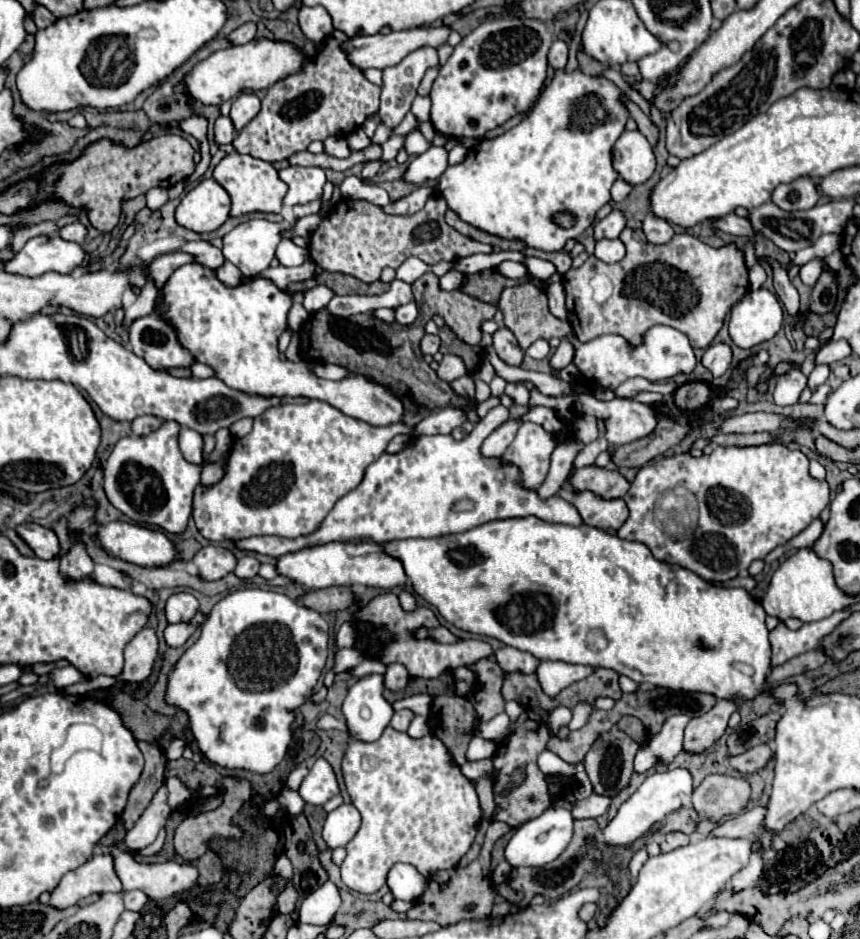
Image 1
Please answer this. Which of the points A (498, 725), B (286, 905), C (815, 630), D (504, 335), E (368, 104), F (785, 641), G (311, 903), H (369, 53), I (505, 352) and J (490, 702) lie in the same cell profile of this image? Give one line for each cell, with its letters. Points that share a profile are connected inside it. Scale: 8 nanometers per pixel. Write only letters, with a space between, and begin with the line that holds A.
A
B
C F
D I
E
G
H
J

